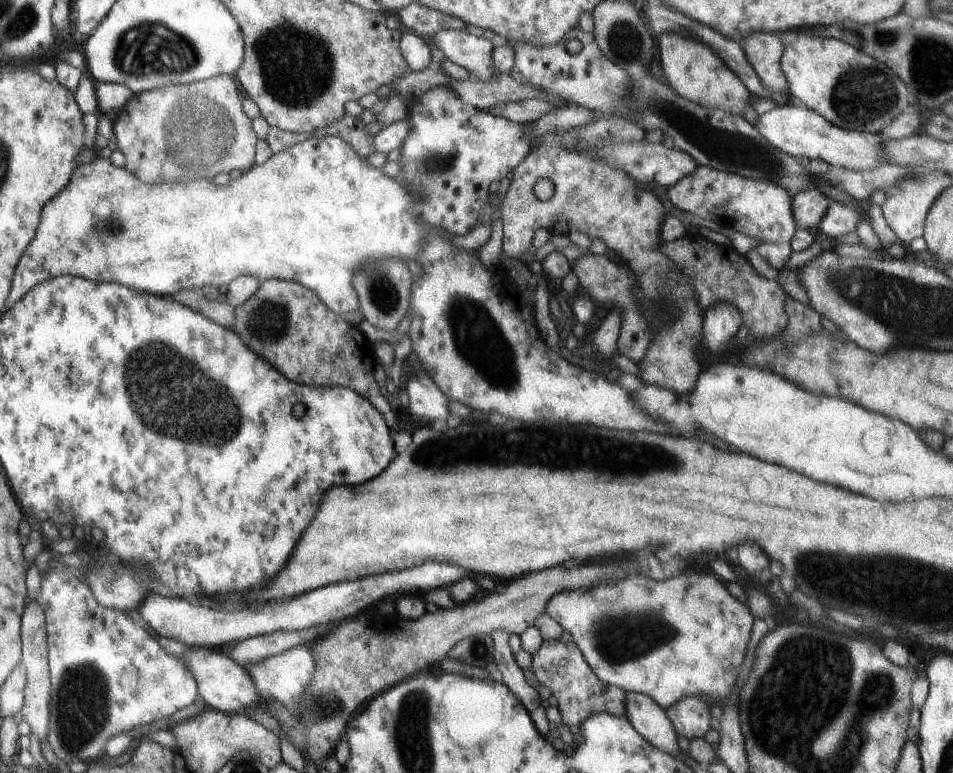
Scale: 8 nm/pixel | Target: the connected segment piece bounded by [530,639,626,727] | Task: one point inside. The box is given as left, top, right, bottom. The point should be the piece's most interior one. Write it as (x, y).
(559, 666)

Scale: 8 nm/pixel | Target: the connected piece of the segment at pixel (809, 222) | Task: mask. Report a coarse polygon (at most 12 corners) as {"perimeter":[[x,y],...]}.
{"perimeter":[[809,188],[791,198],[798,229],[817,231],[831,202]]}

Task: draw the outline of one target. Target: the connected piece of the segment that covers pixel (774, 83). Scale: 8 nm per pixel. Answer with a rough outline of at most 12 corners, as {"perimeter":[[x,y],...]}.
{"perimeter":[[754,33],[742,48],[769,91],[789,95],[780,36]]}

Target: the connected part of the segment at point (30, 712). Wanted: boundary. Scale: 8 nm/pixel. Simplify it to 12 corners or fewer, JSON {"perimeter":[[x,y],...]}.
{"perimeter":[[38,601],[21,618],[21,713],[41,745],[49,731],[47,628]]}

